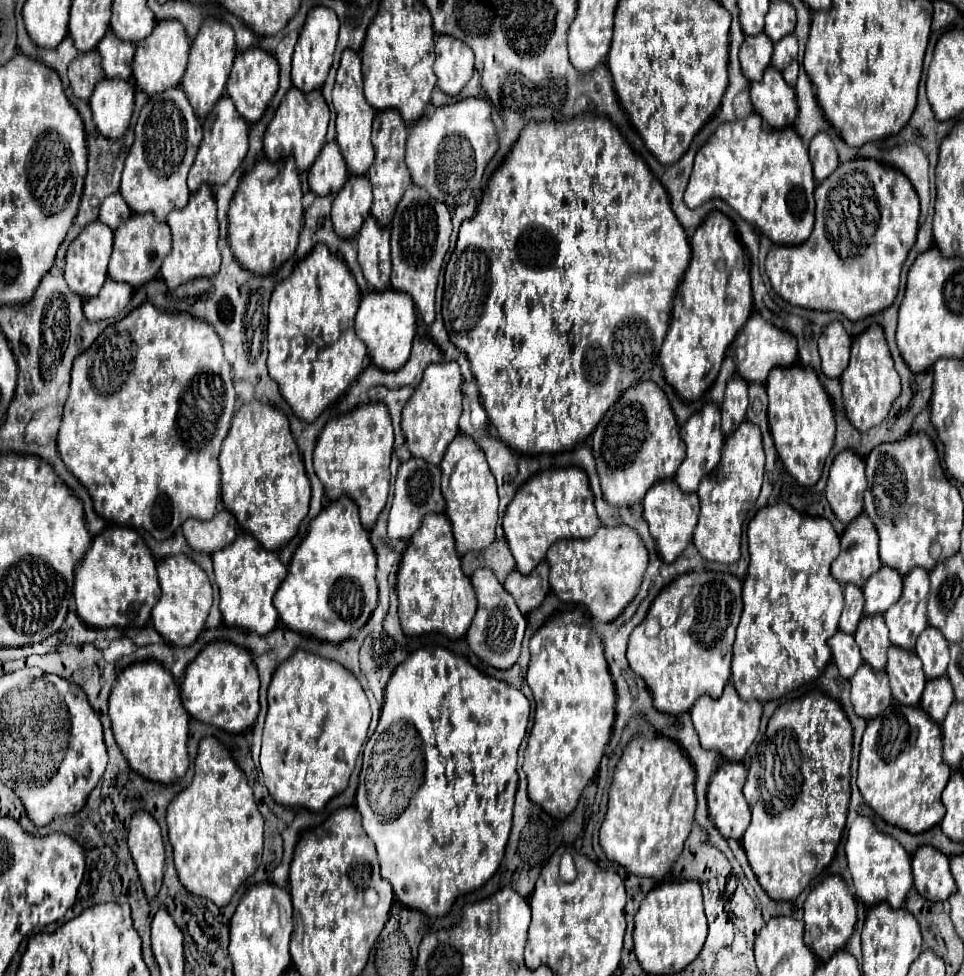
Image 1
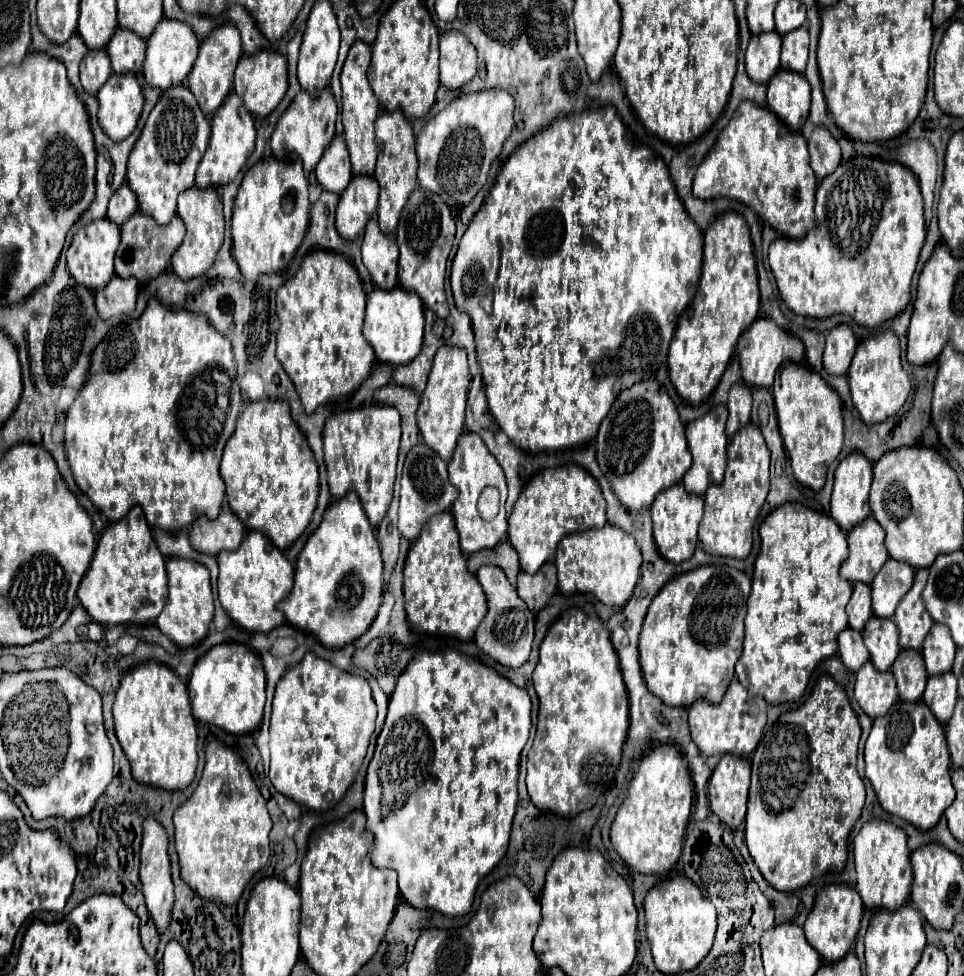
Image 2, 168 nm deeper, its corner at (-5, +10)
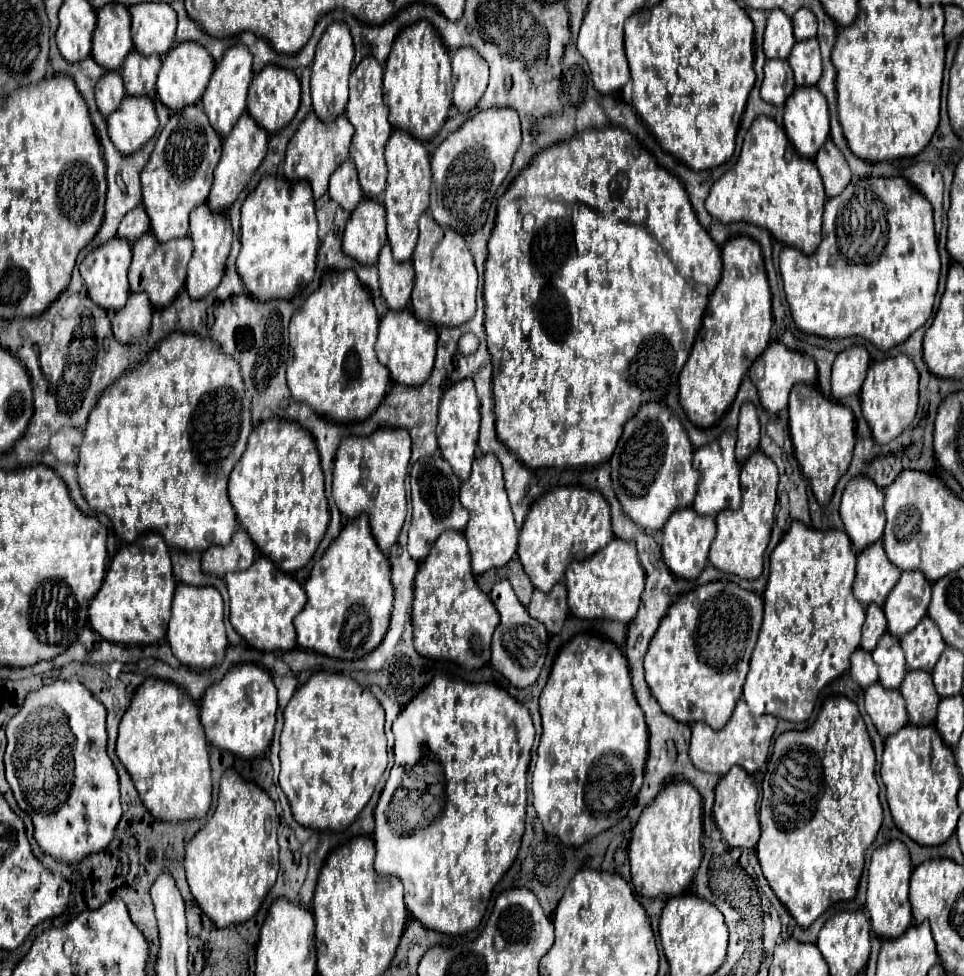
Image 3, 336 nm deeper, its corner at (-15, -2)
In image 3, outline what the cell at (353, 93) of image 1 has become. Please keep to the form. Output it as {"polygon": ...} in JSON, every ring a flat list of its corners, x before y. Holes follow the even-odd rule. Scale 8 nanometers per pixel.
{"polygon":[[366,56,350,76,350,100,346,116,356,128,350,144,350,160,358,170,360,186,368,198,378,198,386,188,384,144,392,132,392,126,388,122,388,108,382,102,382,66,374,56]]}

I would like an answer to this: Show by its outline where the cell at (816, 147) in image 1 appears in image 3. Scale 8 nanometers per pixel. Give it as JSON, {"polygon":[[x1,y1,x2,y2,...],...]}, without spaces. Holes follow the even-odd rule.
{"polygon":[[826,140,814,160,822,176,826,196,838,196,850,184,850,168,844,160,844,154,836,148,836,144,832,144,832,140]]}

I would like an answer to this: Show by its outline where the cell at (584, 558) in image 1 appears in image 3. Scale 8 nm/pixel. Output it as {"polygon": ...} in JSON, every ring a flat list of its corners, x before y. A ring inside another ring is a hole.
{"polygon":[[614,538,606,548,586,560,576,560,566,570,568,608,572,616,586,620,618,620,628,624,640,606,644,570,638,562,636,544]]}

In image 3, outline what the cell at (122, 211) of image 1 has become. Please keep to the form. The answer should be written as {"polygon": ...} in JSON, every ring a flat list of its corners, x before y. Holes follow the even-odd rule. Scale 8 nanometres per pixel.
{"polygon":[[140,204,122,218,120,228,118,228,118,236,128,240,128,242,136,242,148,230,150,230,150,220,148,220,148,214,146,214,144,206]]}

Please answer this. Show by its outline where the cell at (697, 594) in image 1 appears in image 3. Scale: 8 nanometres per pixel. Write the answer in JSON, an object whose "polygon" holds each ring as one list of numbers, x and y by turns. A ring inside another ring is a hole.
{"polygon":[[710,582,680,596,652,638,652,644,644,658,646,682,660,708,678,722,706,722,710,728,720,730,730,720,736,702,742,696,742,684,748,674,750,656,758,638,762,622,762,598,754,592,746,592,732,582]]}

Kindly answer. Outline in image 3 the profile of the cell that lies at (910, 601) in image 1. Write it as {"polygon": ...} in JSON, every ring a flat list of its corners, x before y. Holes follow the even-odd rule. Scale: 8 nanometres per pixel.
{"polygon":[[928,616,912,632,900,638,900,646,906,656,906,668,924,672,934,670,934,664,946,648,940,630]]}

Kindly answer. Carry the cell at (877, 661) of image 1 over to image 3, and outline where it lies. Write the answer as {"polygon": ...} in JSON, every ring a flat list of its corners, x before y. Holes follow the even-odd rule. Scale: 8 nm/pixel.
{"polygon":[[886,632,880,638,872,656,874,662,878,664,878,682,884,684,884,688,892,688,892,690,900,688,906,676,906,660,898,638]]}

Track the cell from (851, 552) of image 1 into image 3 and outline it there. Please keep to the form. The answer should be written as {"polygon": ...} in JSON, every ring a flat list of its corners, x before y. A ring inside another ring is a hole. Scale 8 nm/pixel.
{"polygon":[[882,542,868,546,858,554,856,580,854,580,854,596,866,604,884,604,890,590,896,586,902,570,896,568,886,552]]}

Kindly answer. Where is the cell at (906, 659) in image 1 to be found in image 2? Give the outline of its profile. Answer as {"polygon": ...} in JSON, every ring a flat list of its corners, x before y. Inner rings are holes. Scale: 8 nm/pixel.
{"polygon":[[906,648,900,650,898,658,892,664,894,678,898,682,898,694,906,702,918,702,924,694,928,672,922,660,922,654,918,650]]}

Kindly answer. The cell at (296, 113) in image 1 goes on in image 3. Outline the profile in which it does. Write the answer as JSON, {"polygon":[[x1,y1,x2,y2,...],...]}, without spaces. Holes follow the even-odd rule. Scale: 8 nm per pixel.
{"polygon":[[310,112,288,144,286,160,284,160,286,180,290,180,290,182,298,182,298,180,310,182,314,198,320,198,328,190,330,174,348,158,348,148,350,148,352,136,354,136,354,128,352,128,352,124,348,122,346,116,338,116,332,124,326,124,326,122,318,120,314,112]]}

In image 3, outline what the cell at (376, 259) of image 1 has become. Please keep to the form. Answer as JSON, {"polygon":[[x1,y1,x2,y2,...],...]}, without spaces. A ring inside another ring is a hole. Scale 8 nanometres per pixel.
{"polygon":[[386,244,380,250,378,258,378,274,380,274,380,290,390,310,410,308,412,284,414,284,414,268,410,262,398,264,392,258,390,246]]}

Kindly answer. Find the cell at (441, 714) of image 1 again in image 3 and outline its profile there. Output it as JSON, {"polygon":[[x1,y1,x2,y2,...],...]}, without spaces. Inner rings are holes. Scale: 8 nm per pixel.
{"polygon":[[444,674,436,676,394,720,392,724,392,732,396,736,396,744,394,744,394,766,390,770,388,782,380,794,378,806,374,810,374,818,376,818,376,828,374,828,374,844,376,844,376,872,380,872,382,876,398,876,404,884,404,900,406,900,406,908,410,910,410,914,428,930,436,930,448,936,458,936,458,934,466,934,474,928,478,928,478,924,482,922,482,916,488,908,490,896,494,886,498,884,498,880,506,874,506,870,512,866,518,850,520,850,520,840,524,834,524,818,526,818,526,798,528,798,528,764,530,764,530,750,532,750,532,742,534,742,534,726,532,726,532,718,526,706,522,706,520,702,516,702,506,690,494,686,494,684,466,684,462,680,452,680],[410,790,418,790,422,792,422,798,432,796,432,804,424,804,422,798,418,798,418,804,408,802,408,798,396,802,396,796,400,792,400,796]]}

